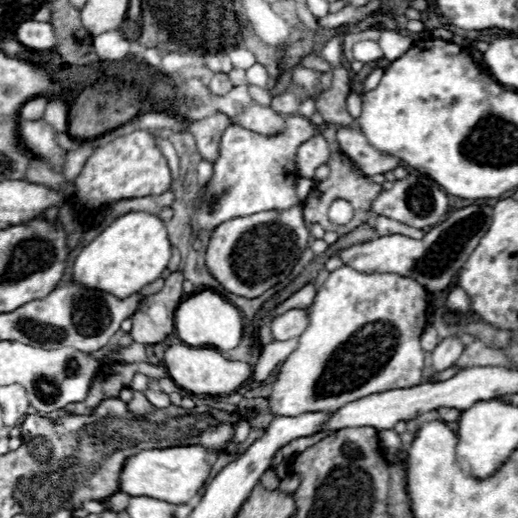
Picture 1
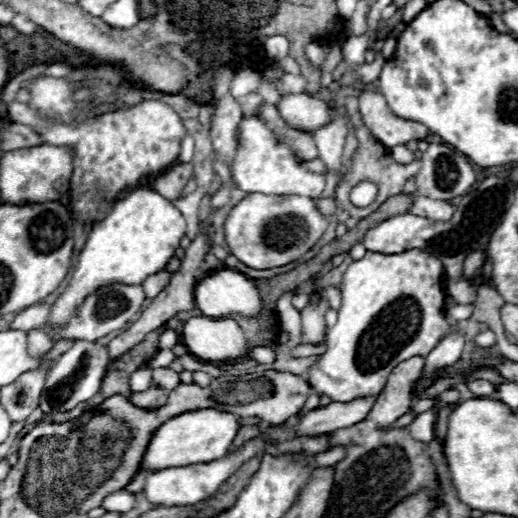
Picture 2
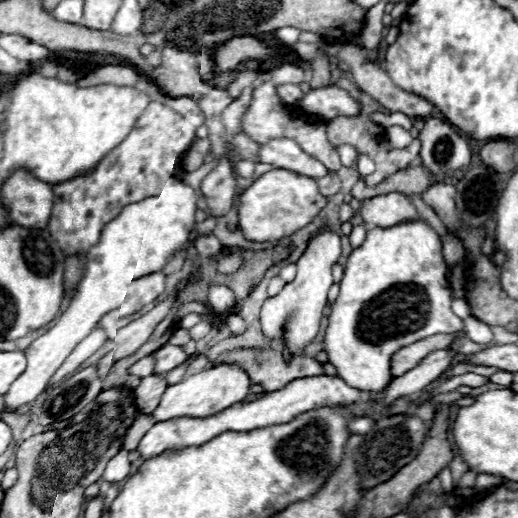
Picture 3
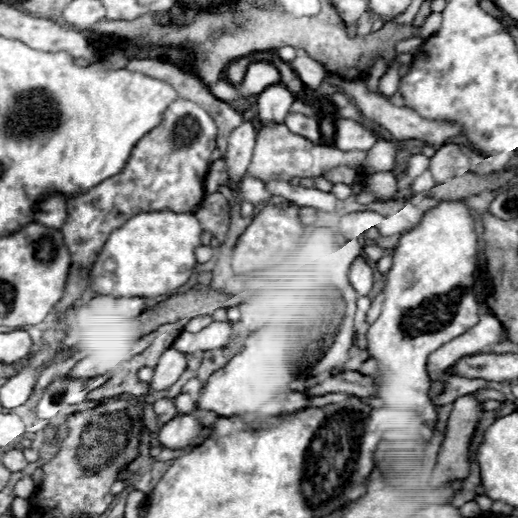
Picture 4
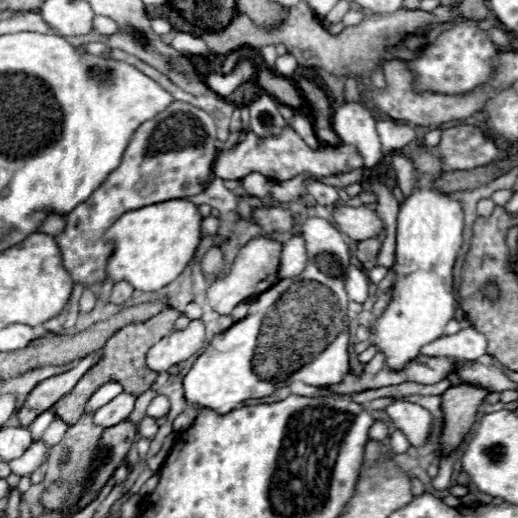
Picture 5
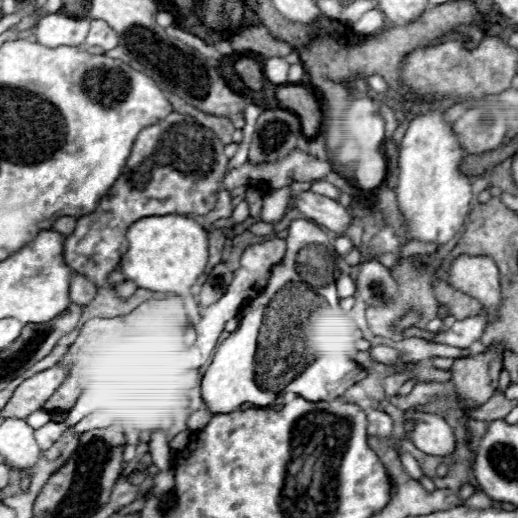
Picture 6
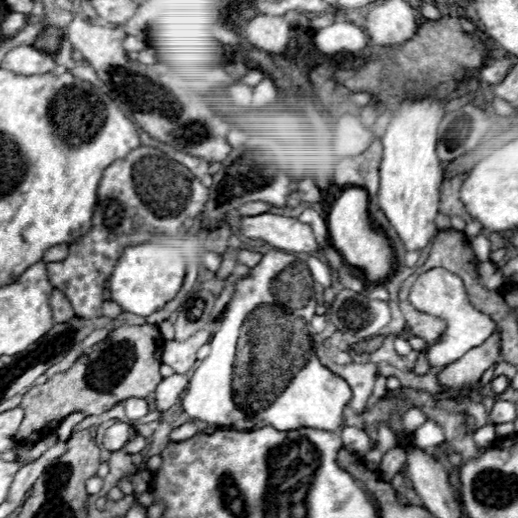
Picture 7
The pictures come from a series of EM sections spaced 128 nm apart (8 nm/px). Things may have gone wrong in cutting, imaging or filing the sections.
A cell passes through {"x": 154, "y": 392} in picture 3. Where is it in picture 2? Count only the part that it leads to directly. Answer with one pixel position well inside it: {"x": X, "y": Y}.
{"x": 155, "y": 397}

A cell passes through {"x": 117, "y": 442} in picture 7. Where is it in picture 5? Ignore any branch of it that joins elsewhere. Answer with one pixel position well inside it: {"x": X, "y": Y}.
{"x": 147, "y": 429}

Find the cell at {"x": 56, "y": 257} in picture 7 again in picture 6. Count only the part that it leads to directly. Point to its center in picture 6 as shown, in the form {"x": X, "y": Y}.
{"x": 65, "y": 225}

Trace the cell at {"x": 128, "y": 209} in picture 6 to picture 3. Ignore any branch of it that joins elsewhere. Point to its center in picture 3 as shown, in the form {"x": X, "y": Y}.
{"x": 142, "y": 165}

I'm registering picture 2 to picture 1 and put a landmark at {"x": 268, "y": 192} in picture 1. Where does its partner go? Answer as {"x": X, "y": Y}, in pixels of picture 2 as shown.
{"x": 287, "y": 171}

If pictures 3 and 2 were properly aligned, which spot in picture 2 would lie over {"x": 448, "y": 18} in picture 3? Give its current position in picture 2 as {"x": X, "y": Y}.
{"x": 453, "y": 39}

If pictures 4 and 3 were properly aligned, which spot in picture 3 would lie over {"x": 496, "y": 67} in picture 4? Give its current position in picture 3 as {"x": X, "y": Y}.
{"x": 479, "y": 30}

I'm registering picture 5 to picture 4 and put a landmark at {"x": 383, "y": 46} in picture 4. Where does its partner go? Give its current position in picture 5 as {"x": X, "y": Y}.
{"x": 361, "y": 33}

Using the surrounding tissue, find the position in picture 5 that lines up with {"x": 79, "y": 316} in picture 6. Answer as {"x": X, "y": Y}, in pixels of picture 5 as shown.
{"x": 81, "y": 317}

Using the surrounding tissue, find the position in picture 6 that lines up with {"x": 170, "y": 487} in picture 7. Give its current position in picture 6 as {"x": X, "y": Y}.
{"x": 199, "y": 464}

